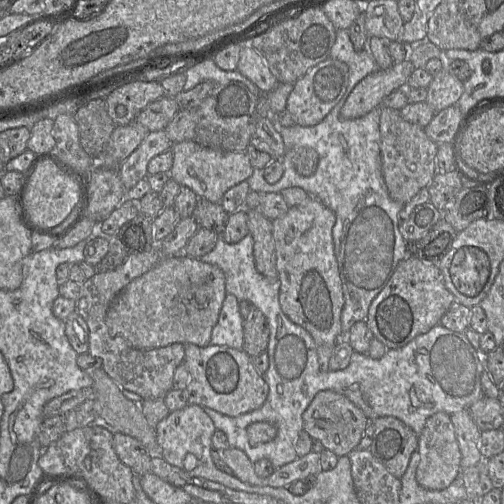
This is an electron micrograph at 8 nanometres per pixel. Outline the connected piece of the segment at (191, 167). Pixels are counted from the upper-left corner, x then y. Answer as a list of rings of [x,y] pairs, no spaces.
[[[195,140],[174,143],[171,151],[173,163],[170,176],[181,186],[190,188],[199,198],[219,203],[224,193],[236,184],[247,180],[253,166],[246,152],[229,152],[201,146]]]

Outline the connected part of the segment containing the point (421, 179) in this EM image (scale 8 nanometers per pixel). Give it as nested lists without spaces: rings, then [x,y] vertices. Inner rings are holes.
[[[380,106],[379,114],[383,179],[390,198],[406,204],[421,189],[427,188],[435,176],[439,145],[428,138],[424,128],[406,121],[400,110]]]

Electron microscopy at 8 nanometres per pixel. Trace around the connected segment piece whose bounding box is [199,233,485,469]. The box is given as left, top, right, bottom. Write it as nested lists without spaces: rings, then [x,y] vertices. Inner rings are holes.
[[[250,233],[236,243],[227,243],[219,236],[215,247],[199,259],[218,266],[225,275],[227,294],[234,295],[239,301],[251,302],[263,312],[269,324],[270,335],[266,351],[269,367],[263,374],[269,386],[269,394],[264,404],[236,417],[201,406],[215,428],[225,433],[229,446],[244,452],[252,463],[267,459],[277,469],[298,458],[295,445],[303,430],[302,415],[320,391],[331,390],[346,396],[369,420],[382,416],[396,417],[417,435],[433,414],[445,412],[451,415],[469,409],[484,396],[481,386],[481,375],[485,371],[484,356],[481,350],[476,350],[471,345],[463,332],[455,332],[437,324],[405,346],[389,349],[379,359],[354,351],[345,369],[322,371],[313,337],[305,328],[292,322],[281,308],[279,277],[268,278],[257,271],[253,237]],[[261,421],[274,423],[277,435],[272,441],[250,446],[247,427]]]

